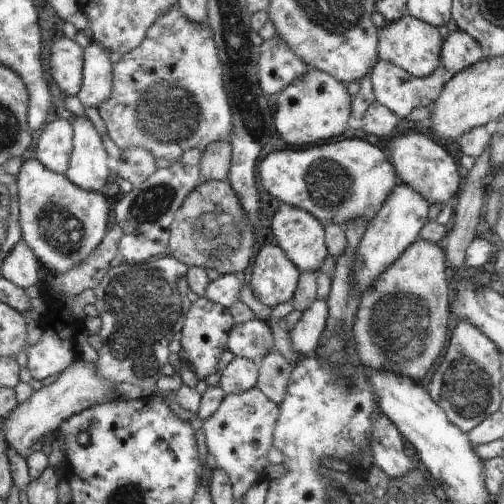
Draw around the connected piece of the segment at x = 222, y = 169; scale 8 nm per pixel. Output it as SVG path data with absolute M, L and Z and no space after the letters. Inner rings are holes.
M224 142L212 143L202 153L199 174L201 182L227 182L230 166L230 147Z

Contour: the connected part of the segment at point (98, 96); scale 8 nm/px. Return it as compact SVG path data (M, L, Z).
M93 41L85 48L84 58L84 84L78 98L85 108L98 110L112 96L114 65L109 52Z

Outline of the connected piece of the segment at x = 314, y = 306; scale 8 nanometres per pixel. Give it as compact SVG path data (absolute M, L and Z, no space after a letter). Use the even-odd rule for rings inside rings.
M321 300L311 302L299 321L288 330L290 348L301 357L308 357L318 348L328 316L327 306Z

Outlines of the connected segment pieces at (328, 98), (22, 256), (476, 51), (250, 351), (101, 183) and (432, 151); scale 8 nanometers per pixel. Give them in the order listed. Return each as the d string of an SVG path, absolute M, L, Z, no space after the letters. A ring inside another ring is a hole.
M308 68L302 78L295 78L272 99L273 123L279 138L290 146L307 146L317 140L337 138L347 129L350 115L350 97L345 84L322 71Z
M20 241L12 254L5 260L1 275L18 288L26 289L29 286L37 286L41 281L41 268L37 256L29 249L24 241Z
M451 31L442 40L439 63L447 72L452 75L458 74L461 70L466 70L469 66L483 61L481 50L467 34L462 31Z
M251 320L244 324L235 324L227 338L227 351L234 357L242 357L257 364L263 356L273 350L273 336L265 322ZM261 338L264 346L255 346L255 340Z
M75 118L74 153L70 159L70 170L66 173L82 190L101 193L111 178L109 156L103 148L103 138L87 118Z
M405 134L391 140L385 148L397 179L418 193L430 207L434 204L448 205L449 200L456 196L459 188L459 172L451 156L441 147L437 146L431 138L421 134Z

